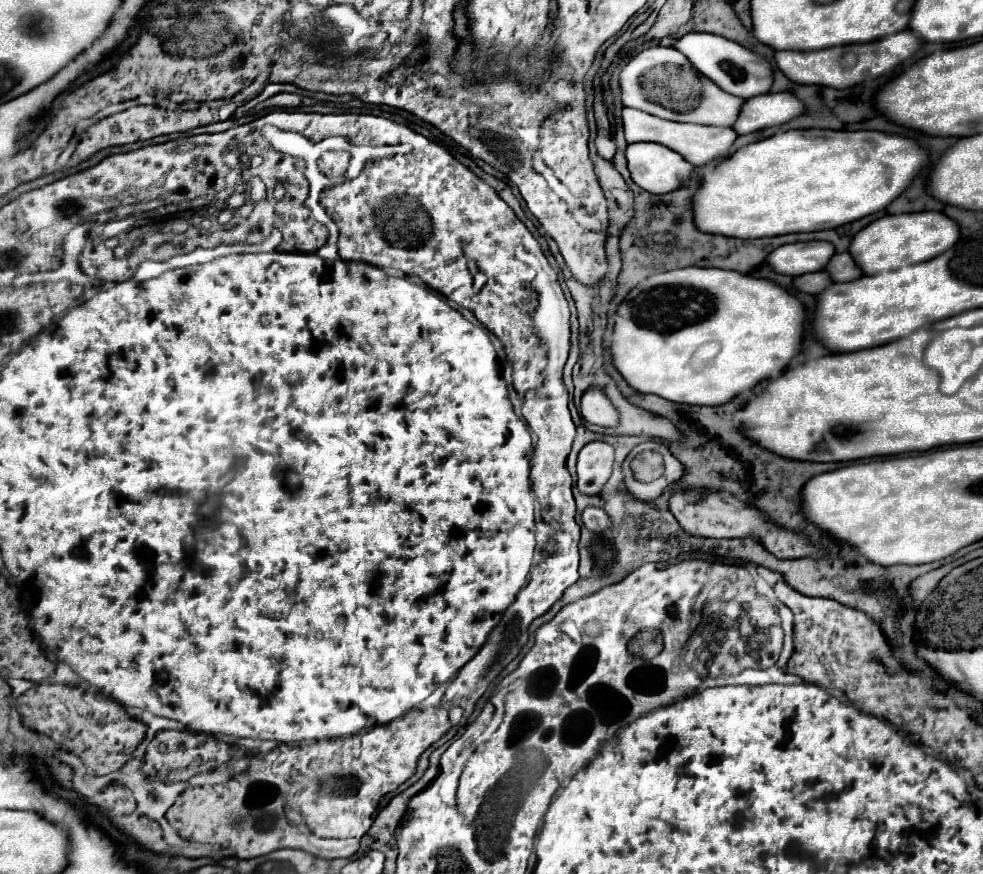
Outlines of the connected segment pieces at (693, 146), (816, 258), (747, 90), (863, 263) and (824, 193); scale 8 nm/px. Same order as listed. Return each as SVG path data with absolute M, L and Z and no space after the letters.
M623 108L623 128L625 128L625 140L629 144L633 142L657 142L663 144L675 152L679 152L687 162L695 166L703 166L711 160L723 158L727 150L733 146L737 134L733 128L719 128L719 126L699 126L699 124L679 124L671 120L663 120L657 116L651 116L643 110L635 108Z
M797 242L785 244L767 256L767 264L779 274L801 276L819 272L833 258L835 246L831 242Z
M691 32L691 34L685 34L683 38L679 38L673 48L681 50L701 74L705 74L715 84L719 84L723 90L727 90L729 94L735 94L739 98L747 100L753 96L767 94L773 86L773 68L771 68L769 60L753 50L747 50L745 46L741 46L737 42L723 38L723 36Z
M941 212L893 214L879 218L865 226L861 232L857 232L849 252L853 254L863 274L871 276L885 270L897 270L905 264L919 264L931 260L949 250L959 240L959 236L961 236L959 224Z
M787 130L737 150L717 166L707 166L705 180L695 194L693 212L701 232L763 238L791 232L831 230L887 208L927 166L927 150L913 138L887 132L849 130Z

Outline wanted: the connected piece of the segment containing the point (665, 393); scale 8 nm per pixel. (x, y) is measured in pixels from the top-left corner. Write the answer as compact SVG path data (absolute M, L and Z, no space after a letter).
M693 266L677 268L677 270L661 272L661 274L655 274L655 276L647 278L645 282L635 286L627 294L623 304L619 306L617 316L615 316L615 332L613 332L613 340L611 340L613 364L621 372L621 376L627 380L627 384L631 388L643 392L643 394L657 394L657 396L667 398L667 400L677 402L677 404L721 406L721 404L731 402L735 396L751 390L761 380L767 380L773 372L785 370L801 354L805 320L807 320L807 316L805 316L803 302L797 296L793 296L791 292L787 292L783 286L773 282L773 280L753 278L749 274L741 274L741 272L733 272L733 270L719 270L719 268L693 268Z

